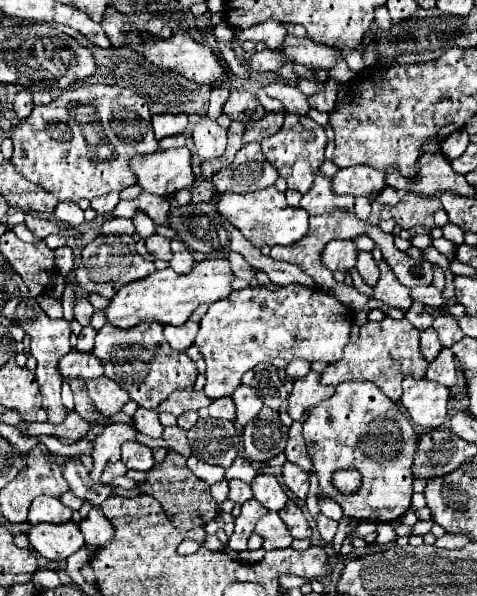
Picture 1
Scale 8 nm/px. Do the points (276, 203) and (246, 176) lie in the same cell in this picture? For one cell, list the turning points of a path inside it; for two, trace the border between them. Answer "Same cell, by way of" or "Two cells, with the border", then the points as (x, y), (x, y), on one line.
Two cells, with the border (222, 194), (226, 192), (238, 194), (252, 193), (253, 191), (260, 191), (265, 187), (274, 186)

